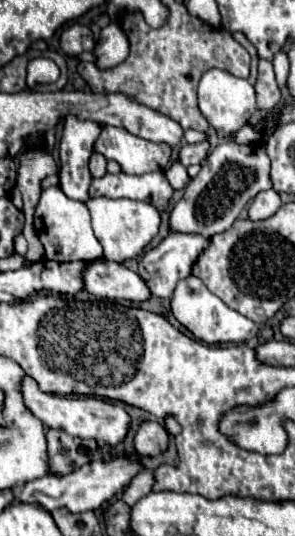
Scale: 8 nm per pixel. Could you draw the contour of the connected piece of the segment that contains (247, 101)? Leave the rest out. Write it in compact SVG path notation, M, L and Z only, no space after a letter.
M232 33L232 37L250 53L252 57L252 71L250 71L250 77L248 79L238 79L226 71L220 71L220 69L210 69L202 75L200 79L200 85L198 85L198 105L200 105L200 111L202 115L208 119L210 127L216 129L218 137L220 139L226 139L226 137L234 137L248 121L250 117L256 113L256 93L254 93L254 83L256 83L256 49L254 45L242 35L242 33Z

